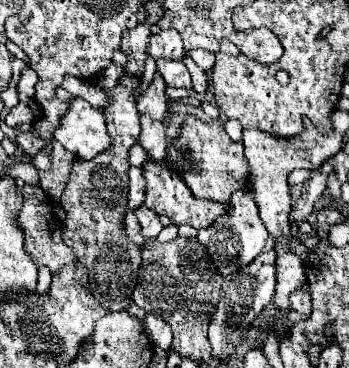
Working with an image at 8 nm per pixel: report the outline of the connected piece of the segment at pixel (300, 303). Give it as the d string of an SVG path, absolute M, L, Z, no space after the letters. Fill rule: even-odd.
M307 283L301 285L299 289L295 289L295 293L291 293L289 301L291 301L291 307L293 307L295 311L303 313L305 317L311 315L311 291L307 289Z

